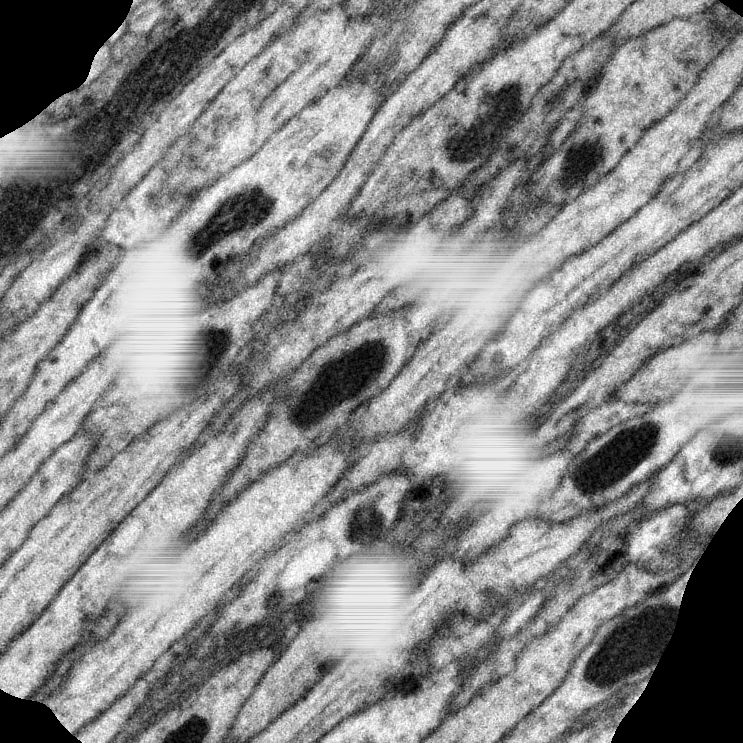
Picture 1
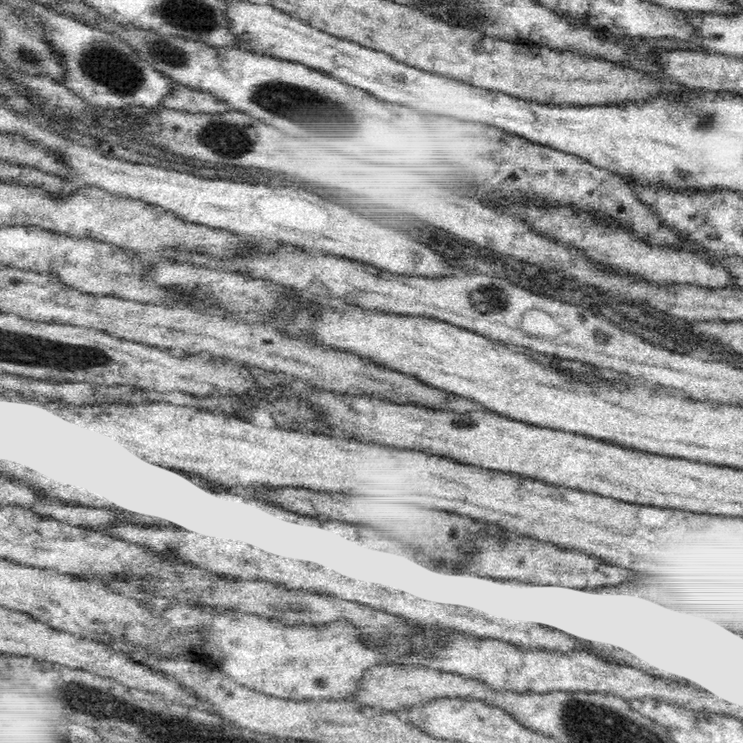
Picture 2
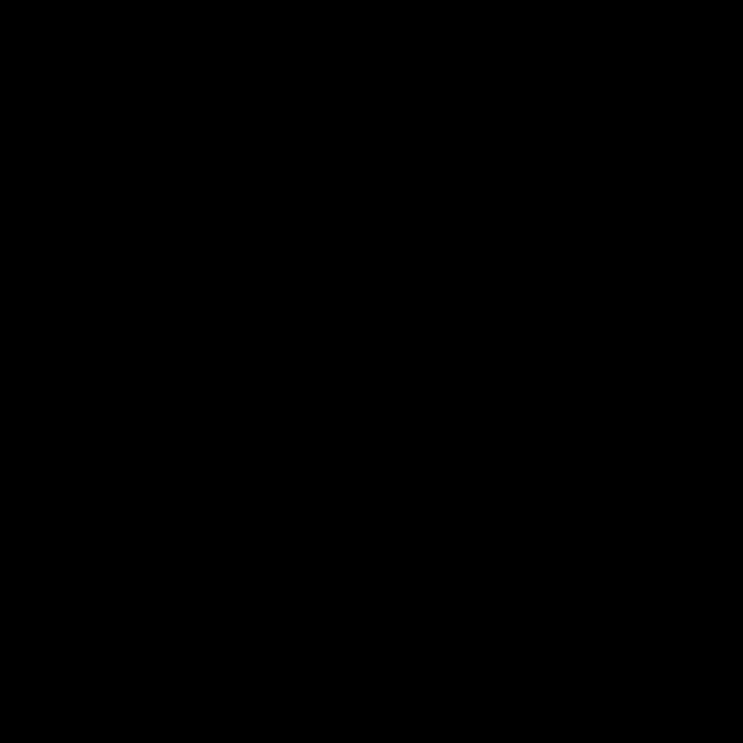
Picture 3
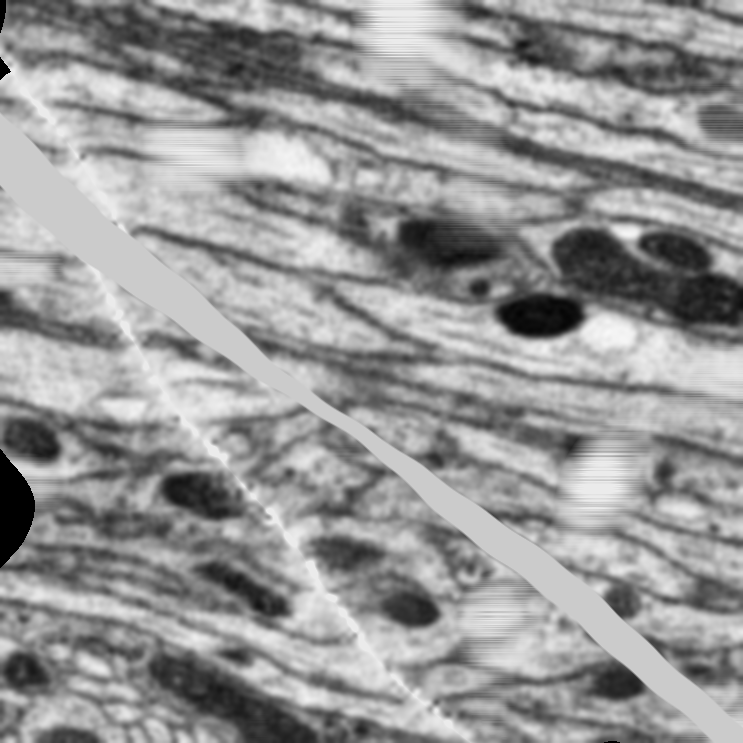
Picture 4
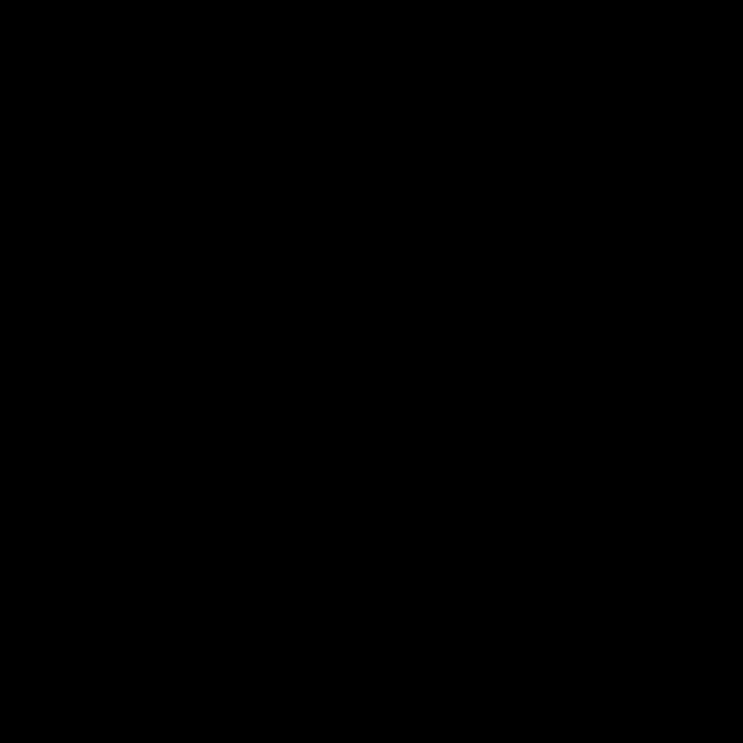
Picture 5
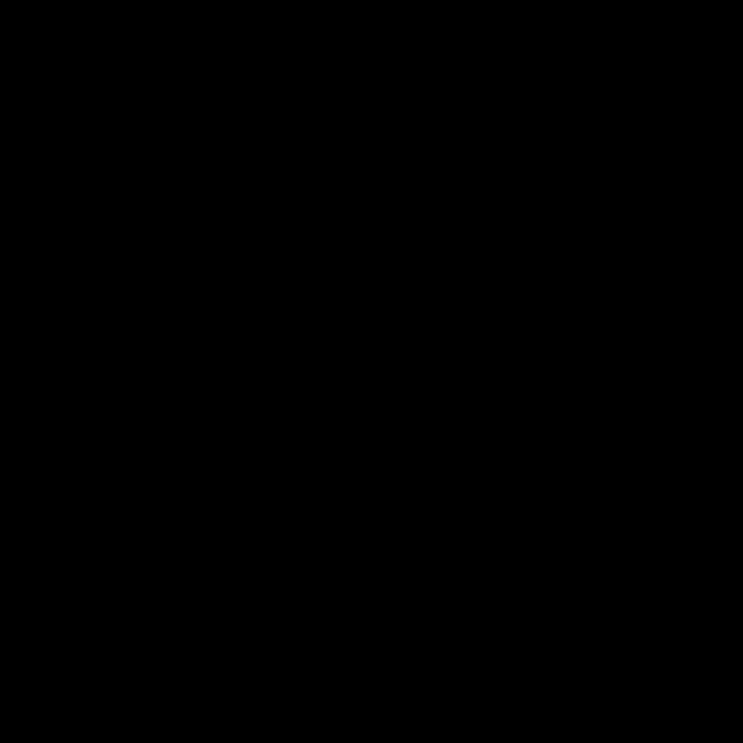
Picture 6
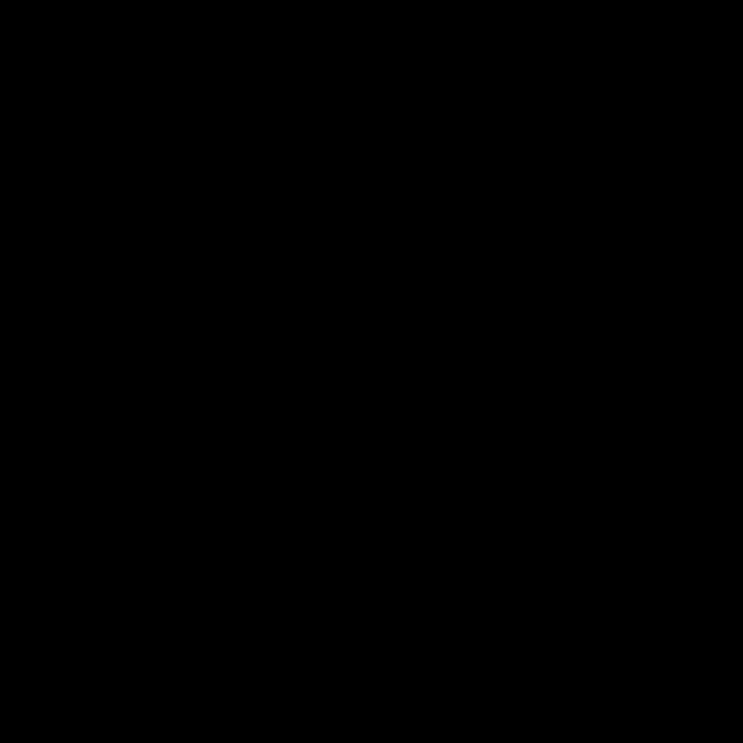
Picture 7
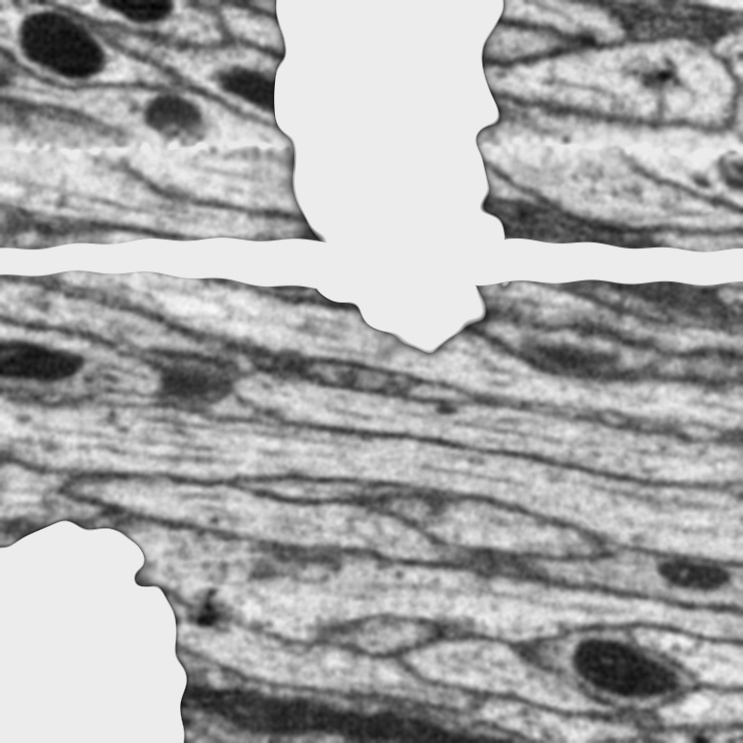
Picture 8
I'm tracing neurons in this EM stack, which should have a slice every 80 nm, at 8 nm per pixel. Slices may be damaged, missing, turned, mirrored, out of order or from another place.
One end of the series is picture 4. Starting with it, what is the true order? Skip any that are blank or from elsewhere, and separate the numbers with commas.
4, 8, 2, 1

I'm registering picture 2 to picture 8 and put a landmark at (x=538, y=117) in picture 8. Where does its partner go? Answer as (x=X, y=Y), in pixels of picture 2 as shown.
(x=581, y=163)

